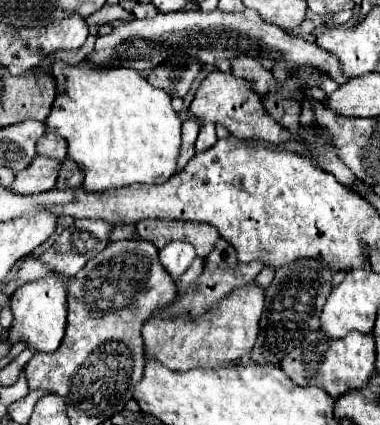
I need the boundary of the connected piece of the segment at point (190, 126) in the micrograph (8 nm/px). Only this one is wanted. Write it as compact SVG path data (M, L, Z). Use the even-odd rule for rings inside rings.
M188 117L182 123L182 149L180 149L180 157L178 157L178 171L184 169L184 165L190 161L190 157L196 155L194 143L200 131L200 121L196 117Z

